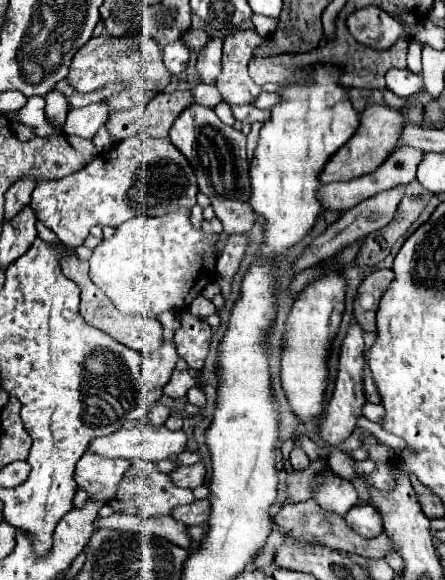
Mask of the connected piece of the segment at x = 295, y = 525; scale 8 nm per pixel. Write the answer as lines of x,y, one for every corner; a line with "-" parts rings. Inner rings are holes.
313,498
305,500
305,502
297,502
297,504
293,504
293,502
283,504
281,510
273,516
273,520
275,520
275,524
281,526
281,530
285,530
291,538
295,538
301,544
309,544
309,542
319,540
323,546
329,546
333,550
353,552
353,554
359,554
359,556
365,556
365,558
383,558
393,548
391,540
385,534
381,534
373,540
367,540
367,538
353,534
353,530
349,530
349,526
345,524
345,520
341,516
327,512

